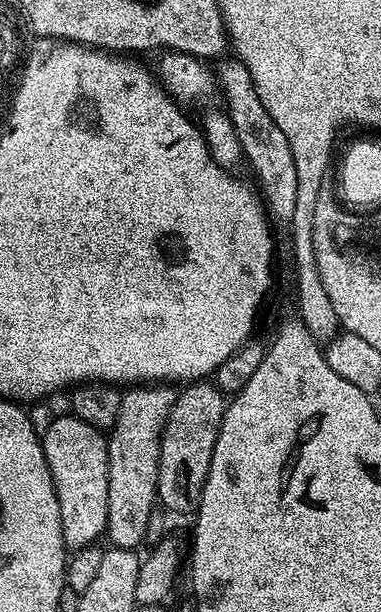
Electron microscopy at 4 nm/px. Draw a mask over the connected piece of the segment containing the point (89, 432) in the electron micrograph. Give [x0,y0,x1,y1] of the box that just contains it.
[41,412,110,552]

